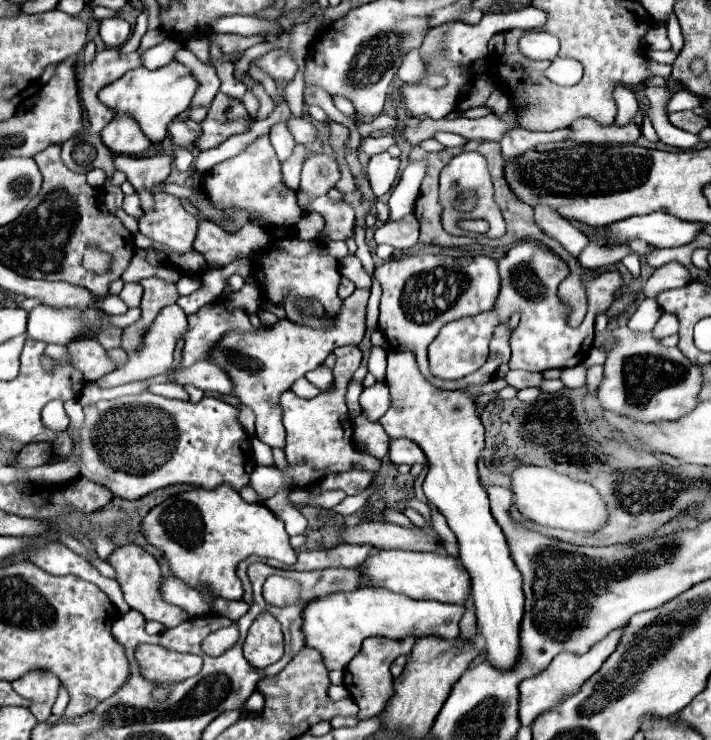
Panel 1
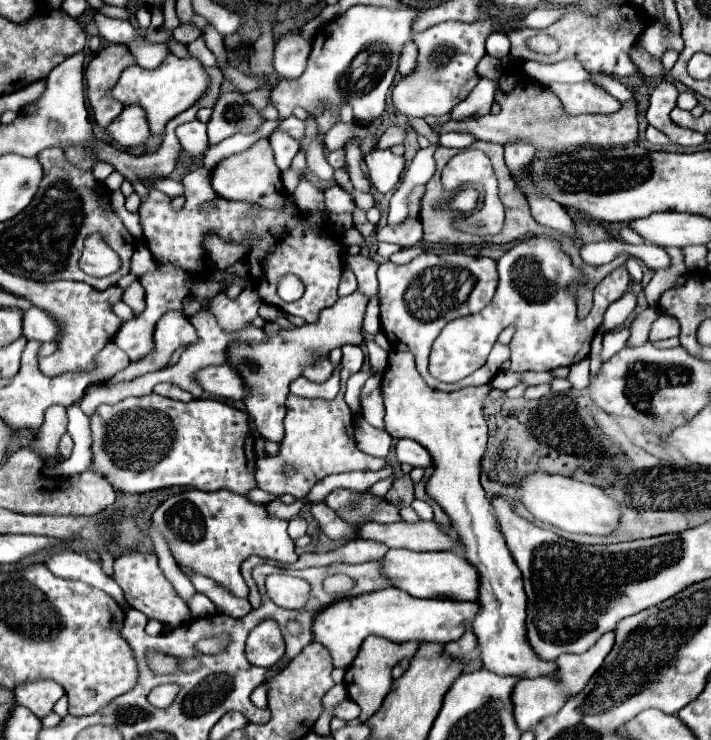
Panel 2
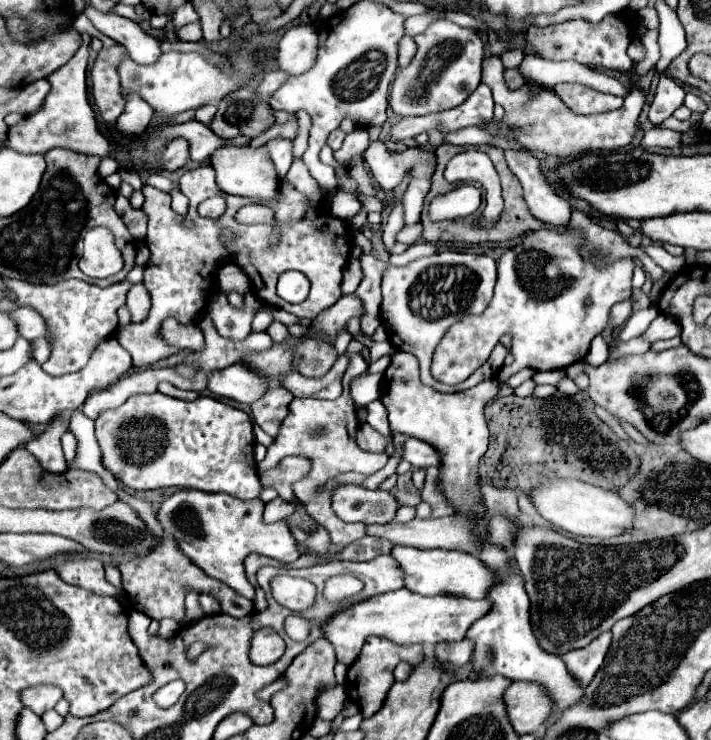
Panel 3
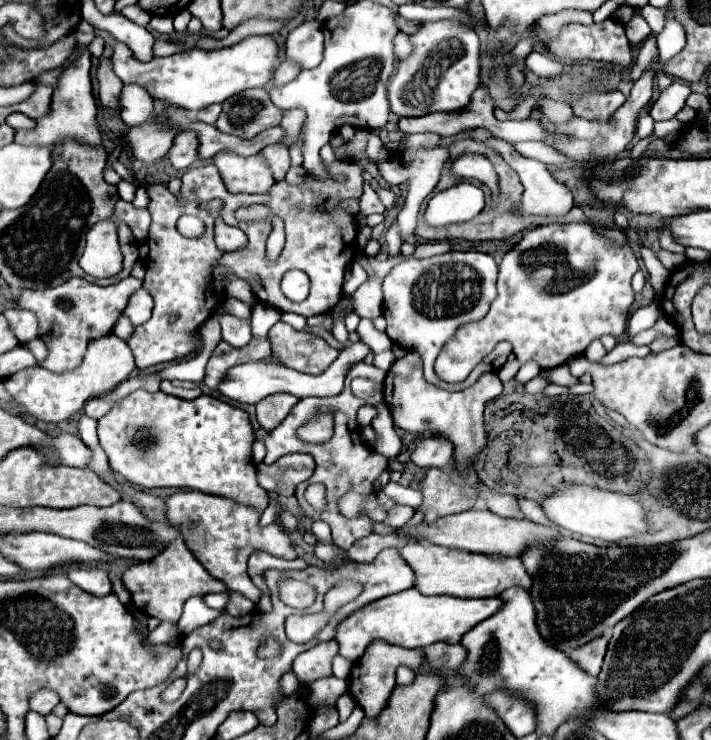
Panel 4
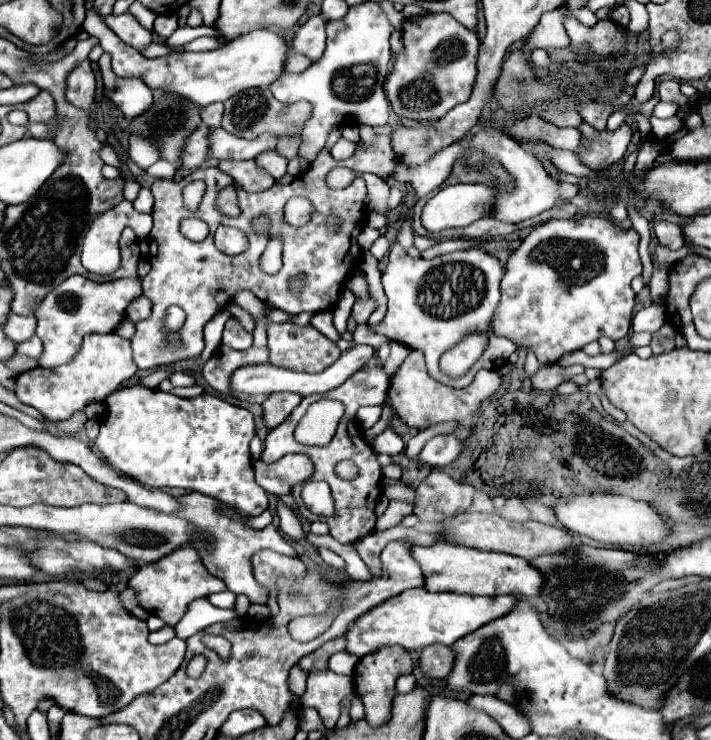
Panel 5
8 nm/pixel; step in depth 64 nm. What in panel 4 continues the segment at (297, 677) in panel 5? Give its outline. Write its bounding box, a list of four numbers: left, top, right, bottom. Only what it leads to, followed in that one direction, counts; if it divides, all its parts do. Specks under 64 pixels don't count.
[280,671,300,695]

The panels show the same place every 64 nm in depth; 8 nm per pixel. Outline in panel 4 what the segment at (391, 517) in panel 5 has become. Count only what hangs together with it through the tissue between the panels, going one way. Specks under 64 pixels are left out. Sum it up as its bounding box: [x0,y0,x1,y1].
[384,504,414,530]

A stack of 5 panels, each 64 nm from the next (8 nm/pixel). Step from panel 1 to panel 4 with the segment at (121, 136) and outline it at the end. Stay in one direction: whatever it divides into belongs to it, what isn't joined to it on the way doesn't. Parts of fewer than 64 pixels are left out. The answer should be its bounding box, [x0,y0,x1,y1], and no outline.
[120,84,152,126]

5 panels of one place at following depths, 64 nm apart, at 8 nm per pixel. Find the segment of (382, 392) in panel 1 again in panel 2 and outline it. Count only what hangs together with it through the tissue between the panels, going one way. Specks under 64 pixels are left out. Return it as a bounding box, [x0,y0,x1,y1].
[362,388,384,428]

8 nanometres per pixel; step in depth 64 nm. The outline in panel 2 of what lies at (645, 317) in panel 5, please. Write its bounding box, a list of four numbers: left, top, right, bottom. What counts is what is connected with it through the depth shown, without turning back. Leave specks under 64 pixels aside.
[602,326,630,360]

